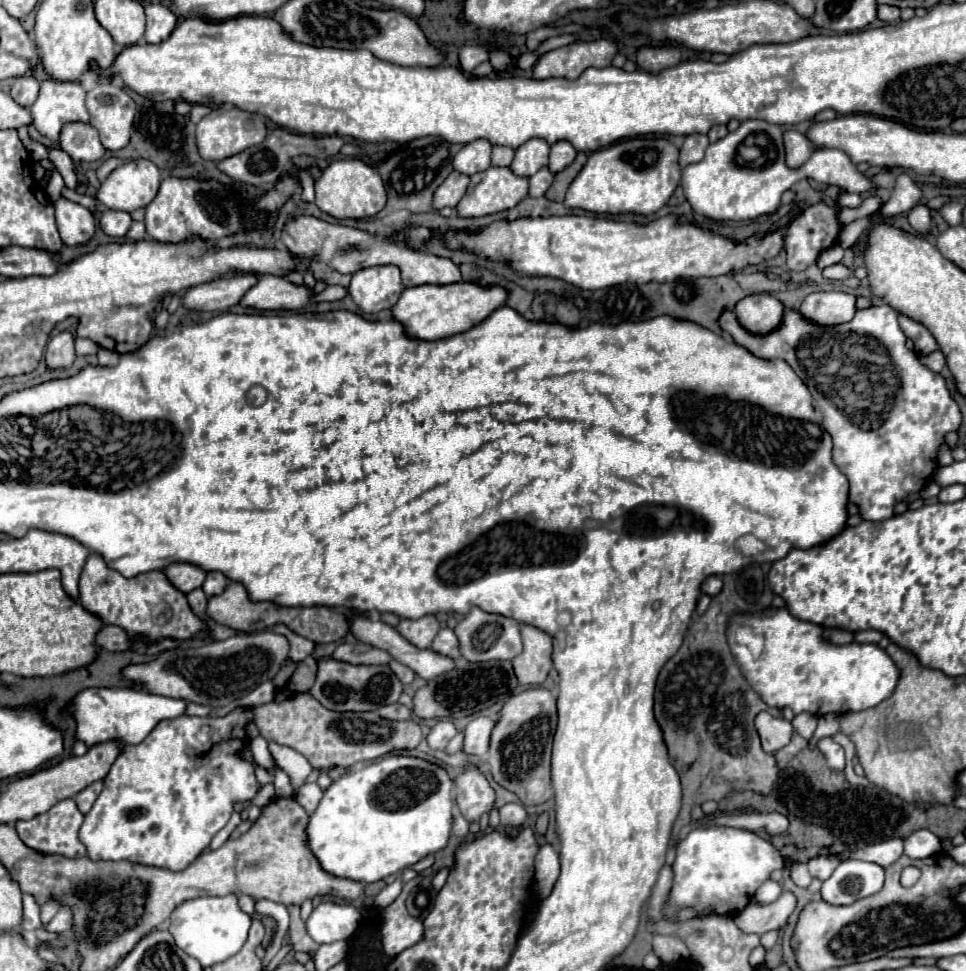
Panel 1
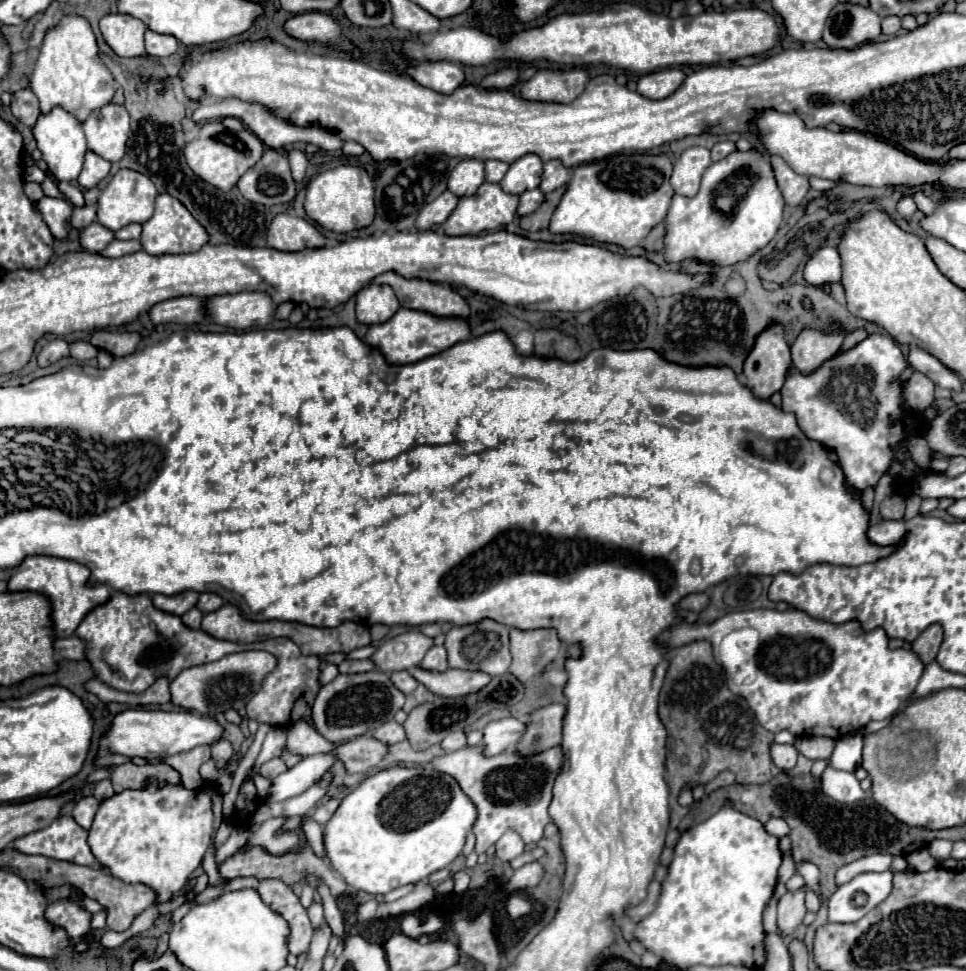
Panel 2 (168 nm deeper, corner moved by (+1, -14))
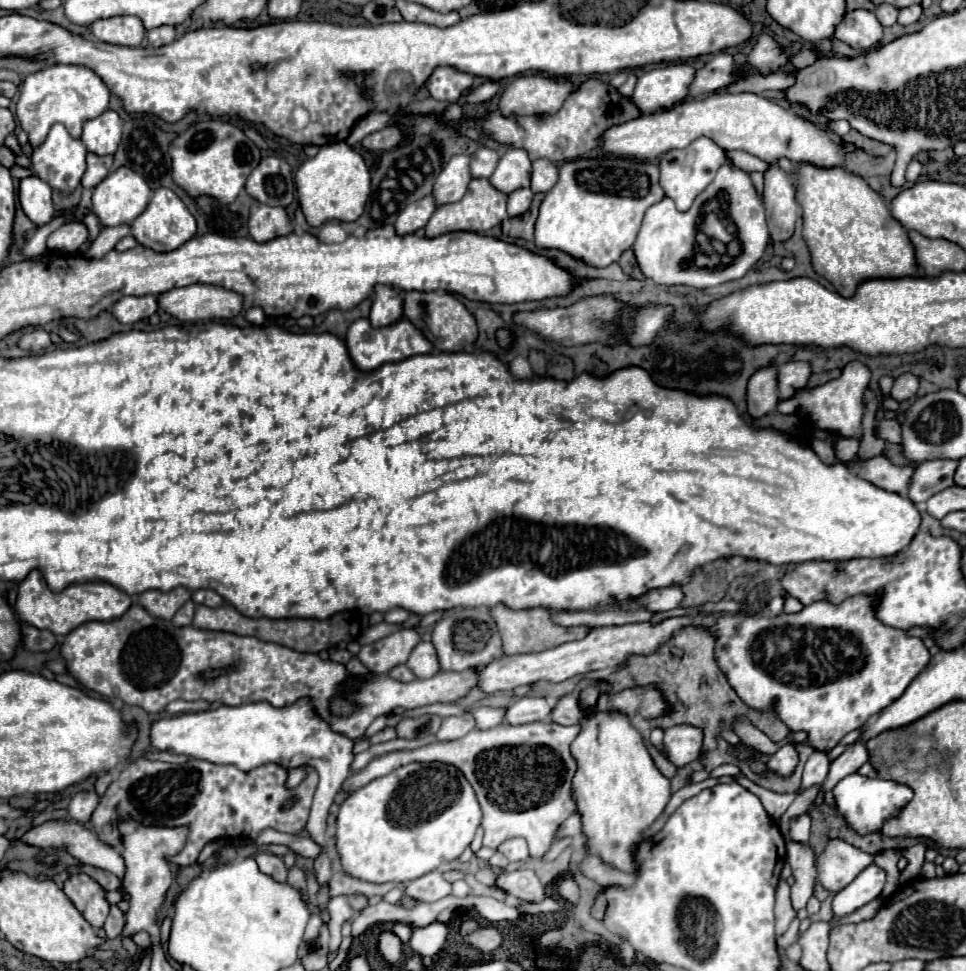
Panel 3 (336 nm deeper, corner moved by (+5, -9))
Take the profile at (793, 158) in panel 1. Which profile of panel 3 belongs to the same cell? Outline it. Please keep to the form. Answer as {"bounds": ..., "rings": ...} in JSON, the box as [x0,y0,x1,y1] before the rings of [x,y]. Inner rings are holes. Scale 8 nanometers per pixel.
{"bounds":[764,163,800,243],"rings":[[[776,163],[764,173],[764,205],[770,237],[780,243],[788,241],[794,233],[800,207],[796,203],[796,187],[792,177]]]}

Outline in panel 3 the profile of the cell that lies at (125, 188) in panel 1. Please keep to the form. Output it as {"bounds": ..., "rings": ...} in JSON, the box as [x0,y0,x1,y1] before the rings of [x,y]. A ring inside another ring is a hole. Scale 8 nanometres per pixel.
{"bounds":[92,167,152,227],"rings":[[[128,167],[110,173],[92,195],[92,211],[104,227],[132,223],[148,205],[152,189]]]}

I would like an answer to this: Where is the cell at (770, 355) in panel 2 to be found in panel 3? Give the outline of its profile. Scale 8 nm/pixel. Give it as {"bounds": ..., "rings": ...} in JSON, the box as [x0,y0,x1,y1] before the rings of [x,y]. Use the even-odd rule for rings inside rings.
{"bounds":[748,367,778,419],"rings":[[[776,367],[770,371],[758,371],[754,379],[750,379],[748,387],[748,413],[752,419],[760,419],[772,413],[778,405],[778,387],[776,387]]]}

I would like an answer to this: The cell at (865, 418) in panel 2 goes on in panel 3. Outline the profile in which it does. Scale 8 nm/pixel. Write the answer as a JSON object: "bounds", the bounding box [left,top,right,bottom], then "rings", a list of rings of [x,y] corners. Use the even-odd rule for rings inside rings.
{"bounds":[778,361,870,437],"rings":[[[854,361],[854,363],[850,363],[850,365],[844,367],[840,379],[828,381],[826,385],[816,387],[816,389],[802,389],[802,391],[798,391],[798,395],[794,395],[794,399],[780,401],[778,409],[782,413],[794,413],[796,409],[800,409],[800,415],[804,419],[810,419],[818,429],[822,429],[822,431],[834,431],[834,433],[838,431],[840,435],[856,437],[856,435],[860,435],[862,413],[864,413],[862,393],[868,387],[868,381],[870,381],[868,367],[864,367],[862,363]]]}

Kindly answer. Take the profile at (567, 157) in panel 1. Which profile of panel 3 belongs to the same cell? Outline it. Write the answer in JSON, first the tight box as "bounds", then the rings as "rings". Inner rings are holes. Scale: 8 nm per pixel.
{"bounds":[530,159,558,193],"rings":[[[536,159],[532,163],[532,185],[530,189],[534,193],[546,193],[554,187],[558,179],[558,167],[550,163],[548,159]]]}

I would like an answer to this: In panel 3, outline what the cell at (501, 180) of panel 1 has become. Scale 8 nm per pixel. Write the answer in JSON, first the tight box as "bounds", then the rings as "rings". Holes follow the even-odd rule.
{"bounds":[426,179,508,237],"rings":[[[472,179],[466,195],[456,201],[456,203],[446,203],[440,205],[434,215],[430,217],[426,229],[426,237],[438,237],[444,233],[452,231],[472,231],[472,233],[486,233],[488,229],[500,225],[508,215],[506,215],[506,195],[490,185],[488,179]]]}

